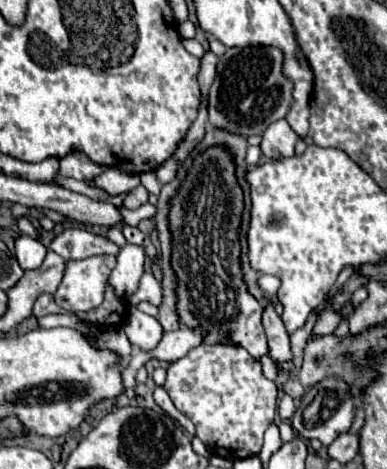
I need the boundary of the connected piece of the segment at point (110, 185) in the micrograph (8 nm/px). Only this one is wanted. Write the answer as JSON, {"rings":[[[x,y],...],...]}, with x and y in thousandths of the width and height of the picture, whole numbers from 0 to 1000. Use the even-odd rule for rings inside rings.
{"rings":[[[269,360],[258,373],[248,373],[243,382],[227,382],[222,390],[264,403],[269,412],[295,420],[295,416],[315,416],[315,412],[331,412],[346,399],[357,399],[362,377],[357,373],[320,373],[315,365],[300,365],[300,360]]]}

